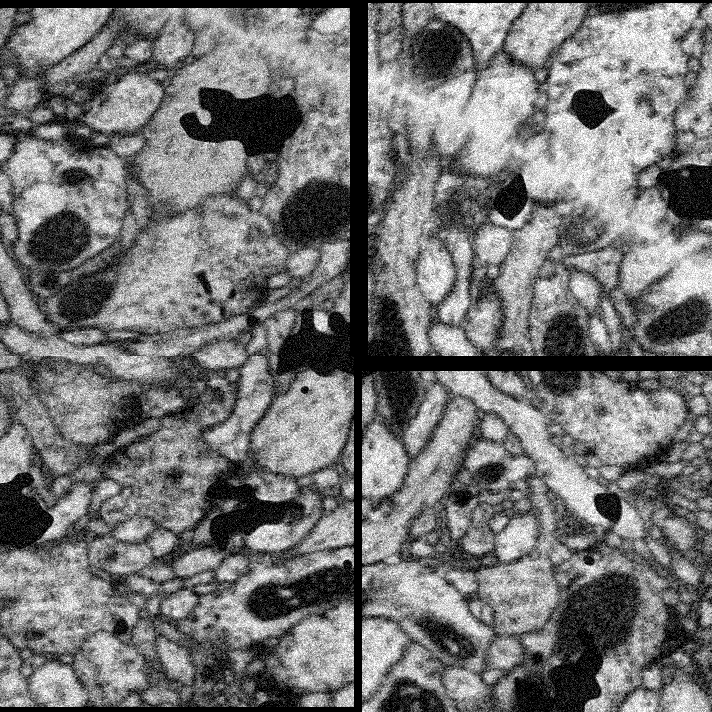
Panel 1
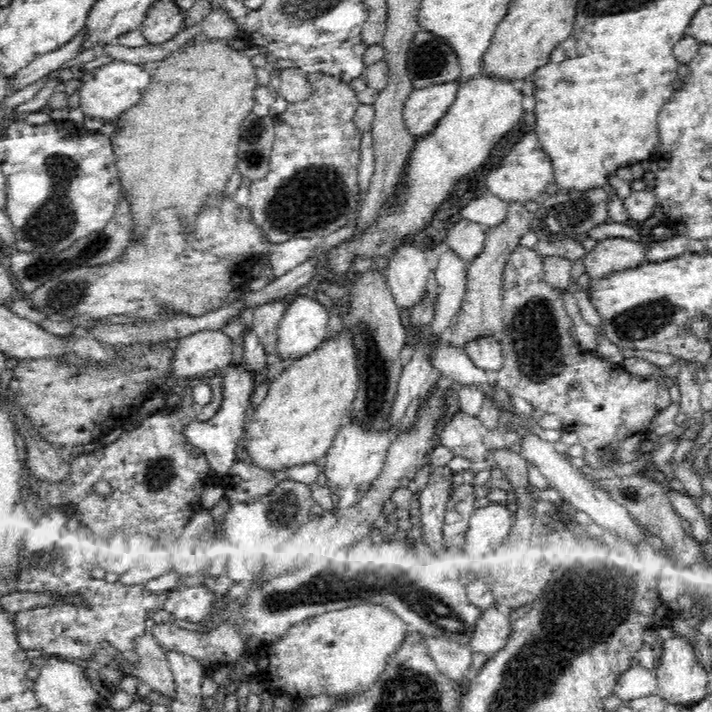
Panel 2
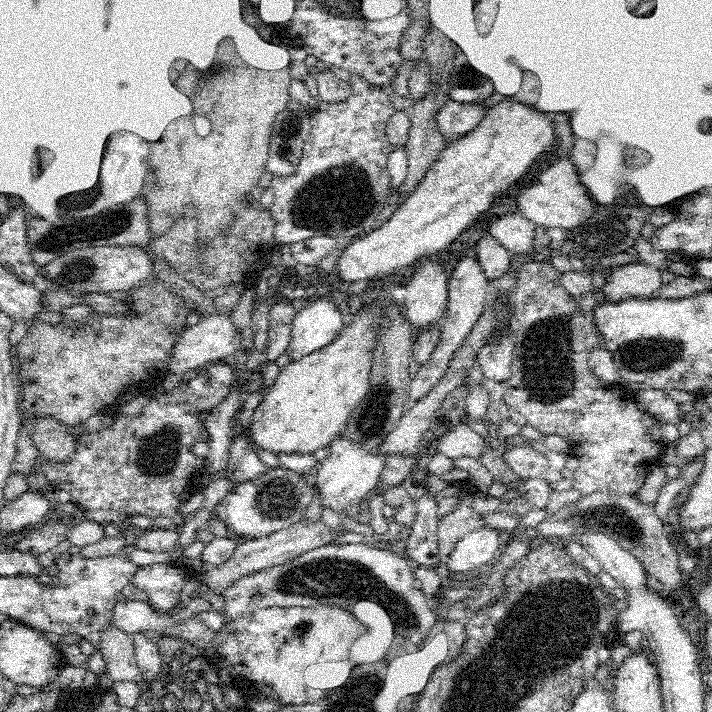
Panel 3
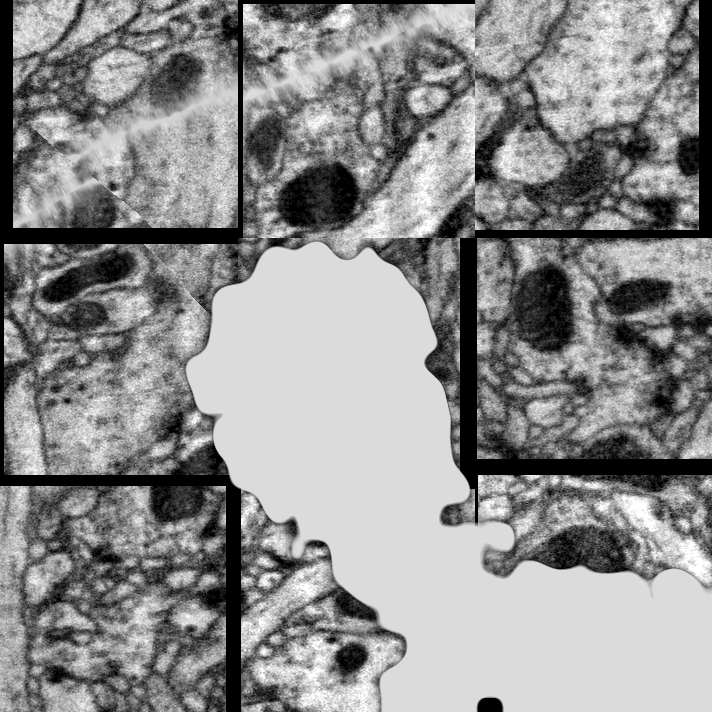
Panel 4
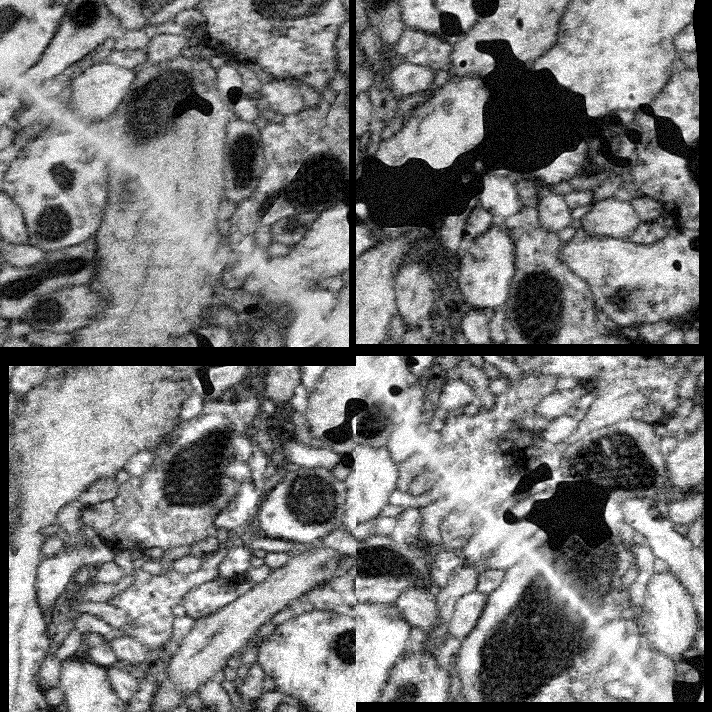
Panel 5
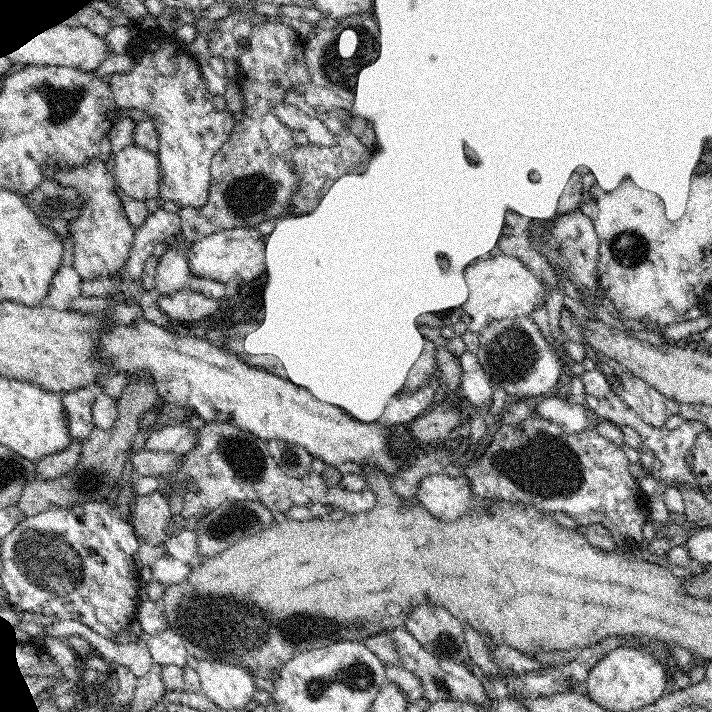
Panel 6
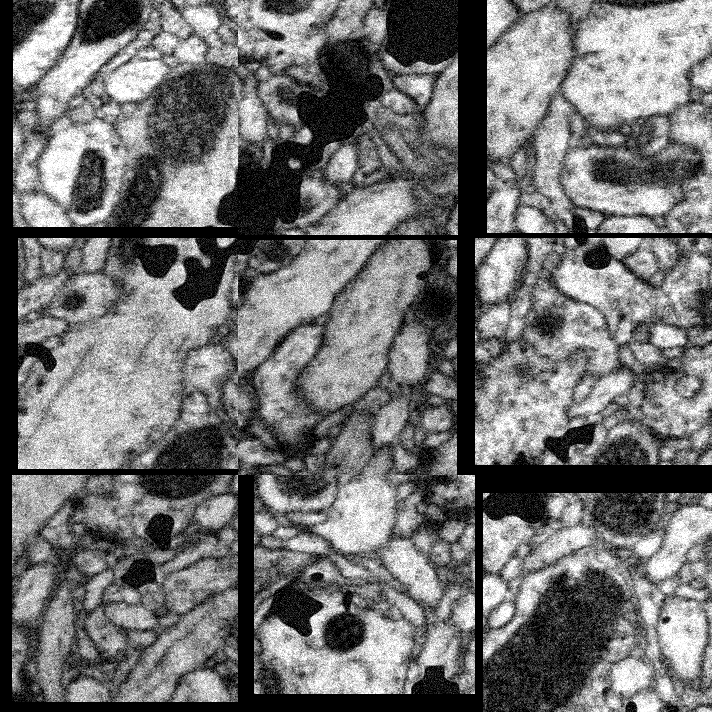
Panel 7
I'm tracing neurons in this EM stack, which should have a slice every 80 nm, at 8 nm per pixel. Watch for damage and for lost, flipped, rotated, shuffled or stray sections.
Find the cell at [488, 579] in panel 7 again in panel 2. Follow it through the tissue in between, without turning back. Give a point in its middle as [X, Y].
[490, 525]

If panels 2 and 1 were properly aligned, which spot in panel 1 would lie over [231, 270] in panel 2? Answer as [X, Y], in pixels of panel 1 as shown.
[242, 283]

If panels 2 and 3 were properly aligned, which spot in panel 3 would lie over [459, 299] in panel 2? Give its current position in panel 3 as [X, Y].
[473, 312]

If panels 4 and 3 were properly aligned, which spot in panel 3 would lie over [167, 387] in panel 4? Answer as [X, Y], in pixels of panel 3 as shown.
[143, 352]

